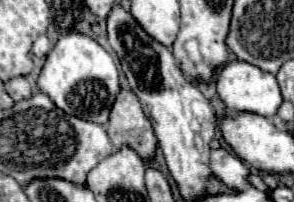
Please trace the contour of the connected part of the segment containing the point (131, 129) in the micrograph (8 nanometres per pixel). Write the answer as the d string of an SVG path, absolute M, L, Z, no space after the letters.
M120 91L116 97L116 103L110 111L108 137L114 147L132 147L144 161L154 157L156 135L152 131L150 119L142 113L138 97L132 91Z

